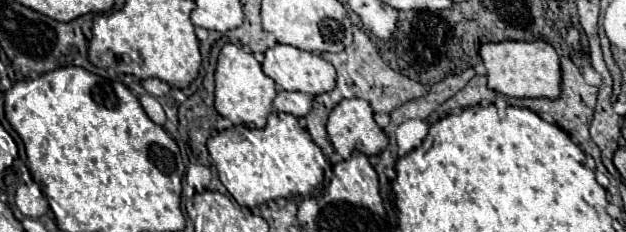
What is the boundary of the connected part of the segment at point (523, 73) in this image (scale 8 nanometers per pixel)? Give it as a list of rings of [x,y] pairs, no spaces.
[[[545,40],[535,42],[497,42],[483,44],[481,58],[487,68],[489,88],[509,98],[551,98],[561,96],[561,66],[559,56]]]

